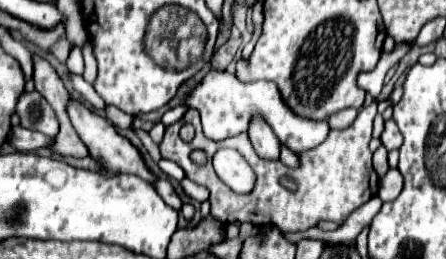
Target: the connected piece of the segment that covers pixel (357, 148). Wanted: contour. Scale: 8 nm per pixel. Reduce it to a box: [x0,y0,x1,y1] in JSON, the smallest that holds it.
[160,44,412,232]

